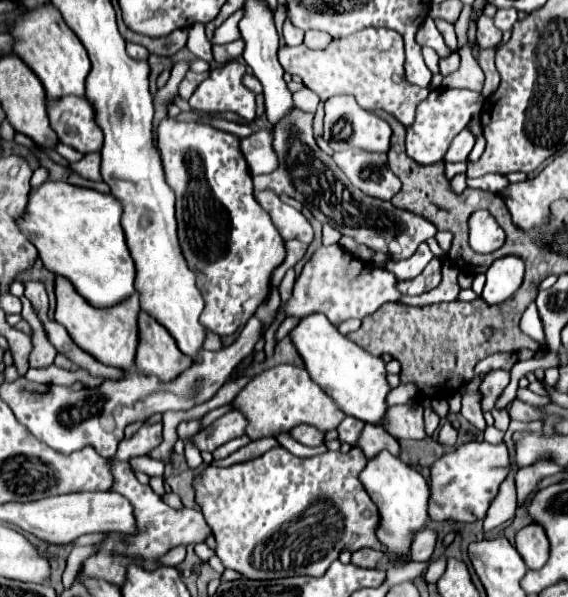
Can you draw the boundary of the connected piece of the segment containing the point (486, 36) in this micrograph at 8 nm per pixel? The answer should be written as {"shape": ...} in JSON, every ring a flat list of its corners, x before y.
{"shape":[[479,17,479,21,477,21,477,43,481,49,497,47,501,43,501,31,493,25,491,17]]}

